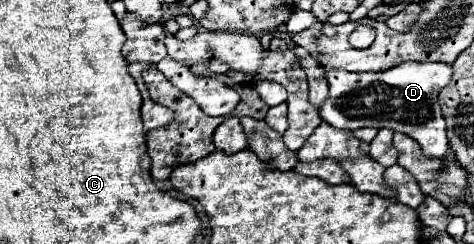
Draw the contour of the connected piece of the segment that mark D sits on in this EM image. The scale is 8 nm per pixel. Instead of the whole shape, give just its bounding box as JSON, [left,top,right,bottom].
[320,62,452,158]

